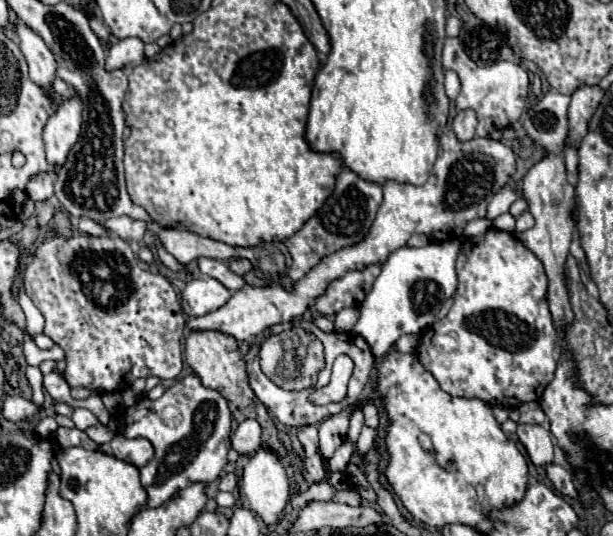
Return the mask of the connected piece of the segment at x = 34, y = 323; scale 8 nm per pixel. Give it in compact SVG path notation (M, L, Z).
M23 283L19 285L17 297L19 297L19 303L21 303L21 307L23 307L23 311L25 311L25 317L27 317L27 333L29 333L31 337L39 335L39 333L43 331L43 315L41 315L41 311L37 311L37 307L33 305L33 301L25 295Z

